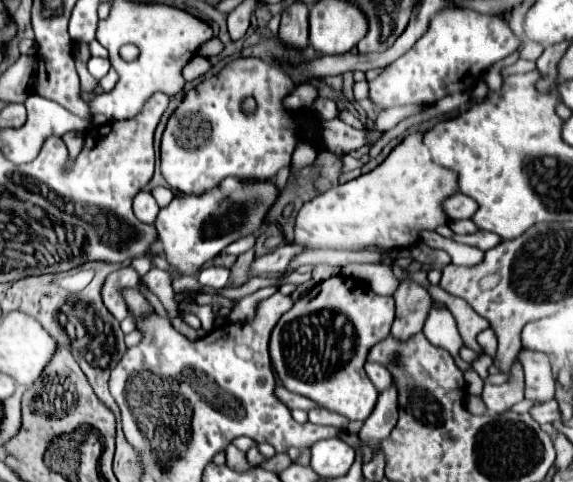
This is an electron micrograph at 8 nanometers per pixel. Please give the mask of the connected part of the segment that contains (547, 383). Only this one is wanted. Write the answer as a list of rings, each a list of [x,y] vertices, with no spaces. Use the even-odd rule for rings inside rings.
[[[523,349],[517,359],[521,361],[525,371],[525,399],[549,401],[555,395],[555,381],[551,377],[549,357]]]

